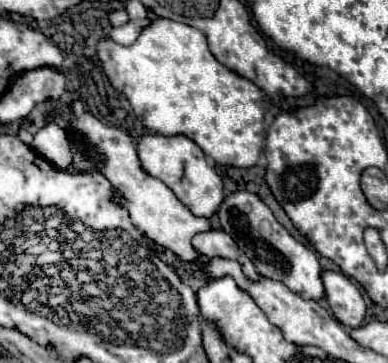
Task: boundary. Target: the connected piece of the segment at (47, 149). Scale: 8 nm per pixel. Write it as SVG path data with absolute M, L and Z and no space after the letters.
M53 122L35 134L33 150L63 170L69 168L73 162L73 154L65 130L59 130L57 126L53 126Z

